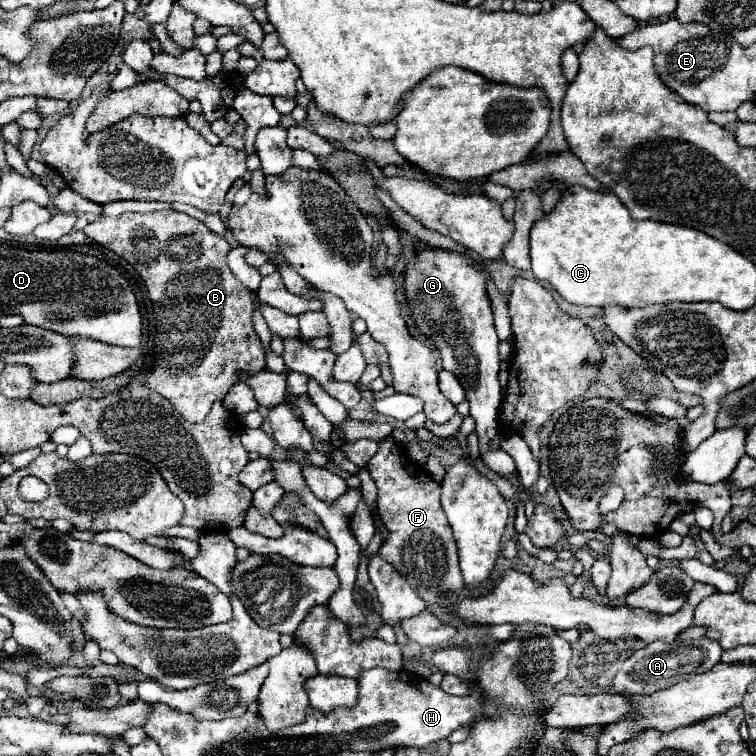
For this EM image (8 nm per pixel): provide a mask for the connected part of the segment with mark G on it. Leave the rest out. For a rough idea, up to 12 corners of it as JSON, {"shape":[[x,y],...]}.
{"shape":[[444,249],[414,255],[418,329],[466,391],[480,459],[518,475],[500,427],[490,273]]}

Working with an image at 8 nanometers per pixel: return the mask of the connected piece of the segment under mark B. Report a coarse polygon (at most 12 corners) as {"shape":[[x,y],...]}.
{"shape":[[178,211],[84,227],[156,313],[144,385],[190,423],[264,369],[230,245]]}

